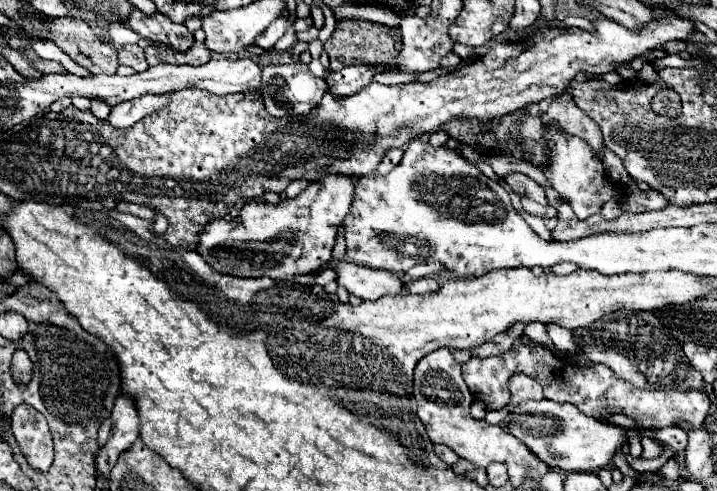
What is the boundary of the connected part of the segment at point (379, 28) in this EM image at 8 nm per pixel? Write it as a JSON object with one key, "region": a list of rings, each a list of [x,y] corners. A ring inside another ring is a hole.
{"region":[[[346,18],[336,22],[336,30],[324,44],[324,50],[330,56],[330,70],[342,70],[350,64],[390,64],[400,52],[400,42],[382,24]]]}

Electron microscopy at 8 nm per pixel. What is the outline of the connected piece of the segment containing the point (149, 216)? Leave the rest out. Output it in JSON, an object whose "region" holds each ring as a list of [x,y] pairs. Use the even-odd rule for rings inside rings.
{"region":[[[118,202],[116,210],[118,212],[126,212],[126,214],[134,214],[134,216],[138,216],[142,220],[148,220],[148,222],[154,222],[154,218],[156,218],[156,210],[154,208],[132,204],[132,202]]]}

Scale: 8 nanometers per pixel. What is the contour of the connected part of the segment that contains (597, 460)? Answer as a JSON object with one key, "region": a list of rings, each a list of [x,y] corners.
{"region":[[[526,402],[512,408],[514,424],[512,434],[520,438],[540,460],[544,460],[552,468],[562,468],[570,472],[598,472],[612,464],[612,458],[622,444],[628,442],[628,430],[622,426],[606,424],[582,414],[570,402]]]}

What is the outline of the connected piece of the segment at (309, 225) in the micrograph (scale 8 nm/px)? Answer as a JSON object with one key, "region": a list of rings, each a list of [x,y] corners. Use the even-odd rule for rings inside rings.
{"region":[[[324,174],[320,180],[310,182],[304,192],[300,192],[292,200],[280,200],[278,204],[270,204],[264,200],[252,200],[246,202],[238,218],[232,220],[212,220],[200,234],[196,252],[218,272],[226,272],[230,276],[244,276],[244,278],[278,278],[284,280],[294,274],[308,274],[324,268],[332,258],[332,248],[336,244],[338,228],[342,226],[344,218],[350,214],[350,204],[354,200],[354,188],[356,188],[354,176],[342,176],[342,174]]]}

